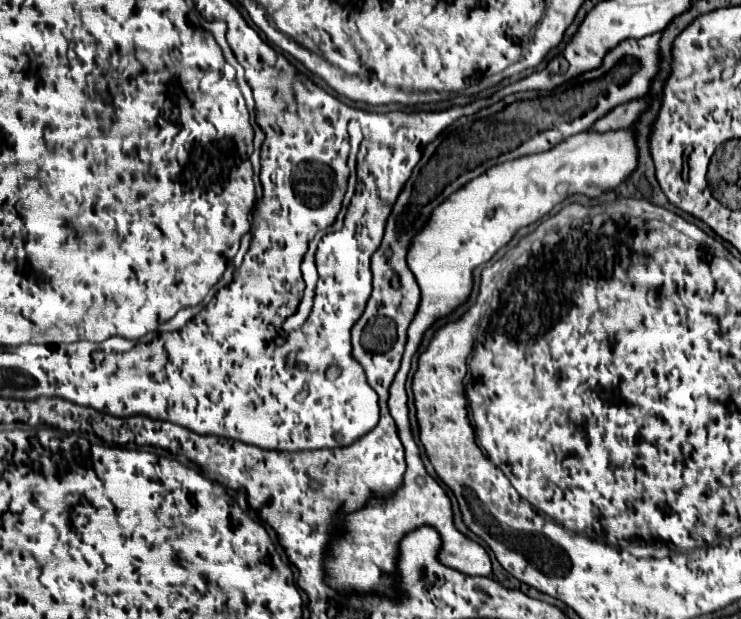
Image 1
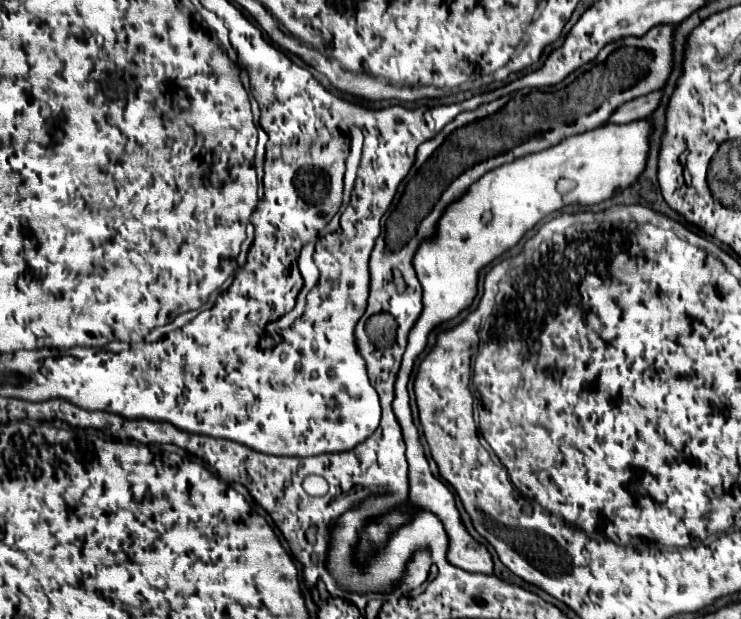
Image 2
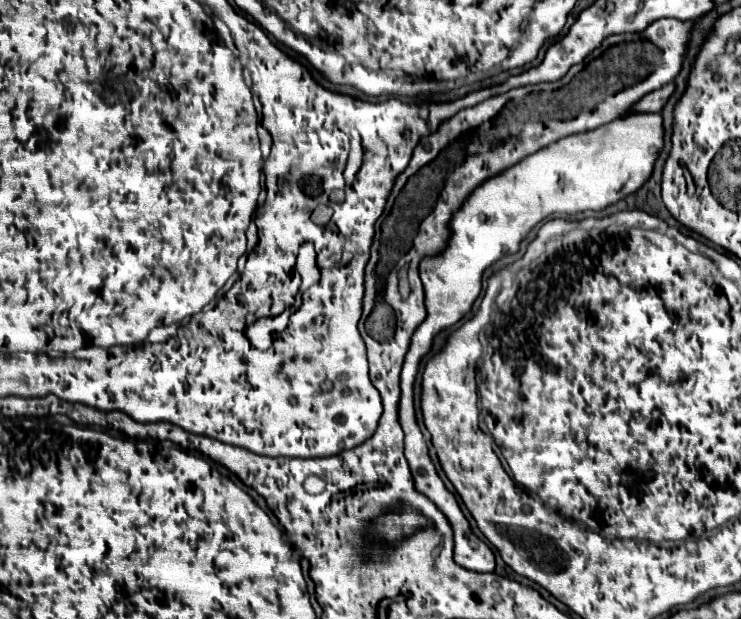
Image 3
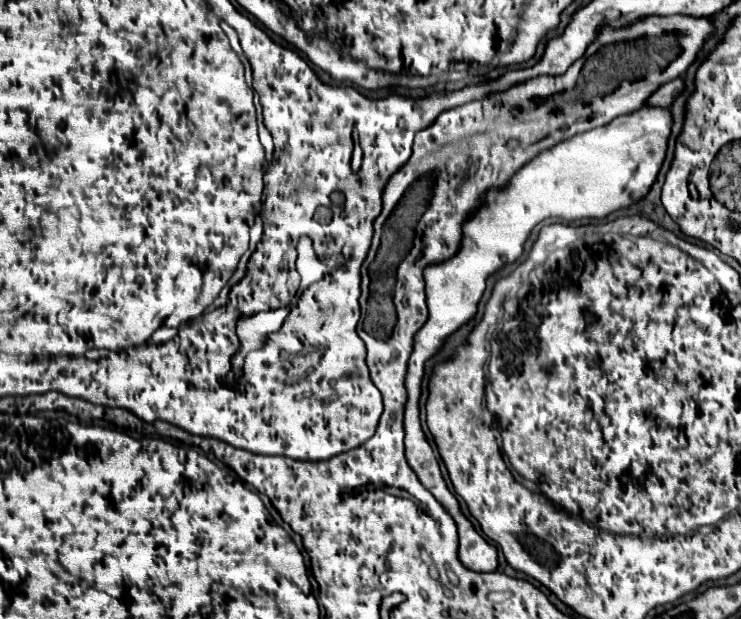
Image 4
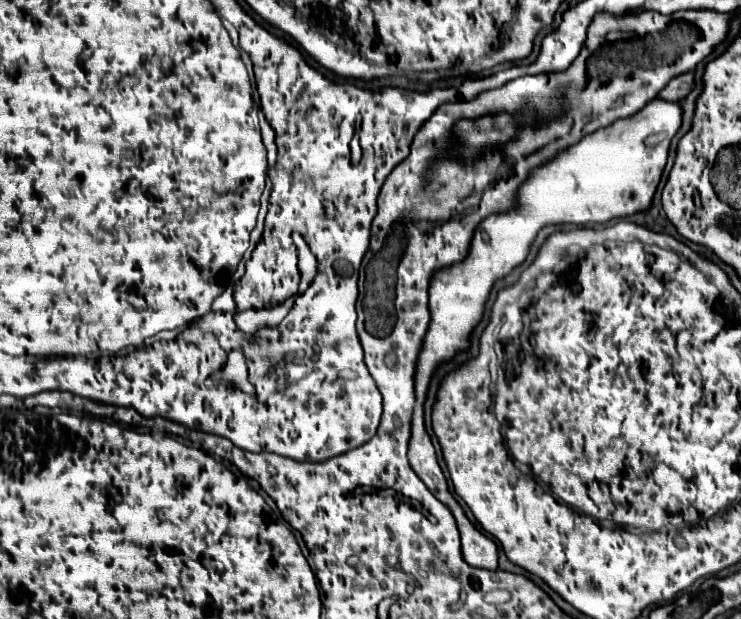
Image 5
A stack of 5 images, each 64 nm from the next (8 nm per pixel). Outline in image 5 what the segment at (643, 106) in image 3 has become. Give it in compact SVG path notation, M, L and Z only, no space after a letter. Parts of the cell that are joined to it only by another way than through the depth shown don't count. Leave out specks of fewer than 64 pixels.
M686 72L686 74L680 74L676 78L672 78L668 82L668 86L658 94L658 98L662 100L672 100L672 102L678 102L678 100L684 100L692 90L694 90L694 74L692 72Z

